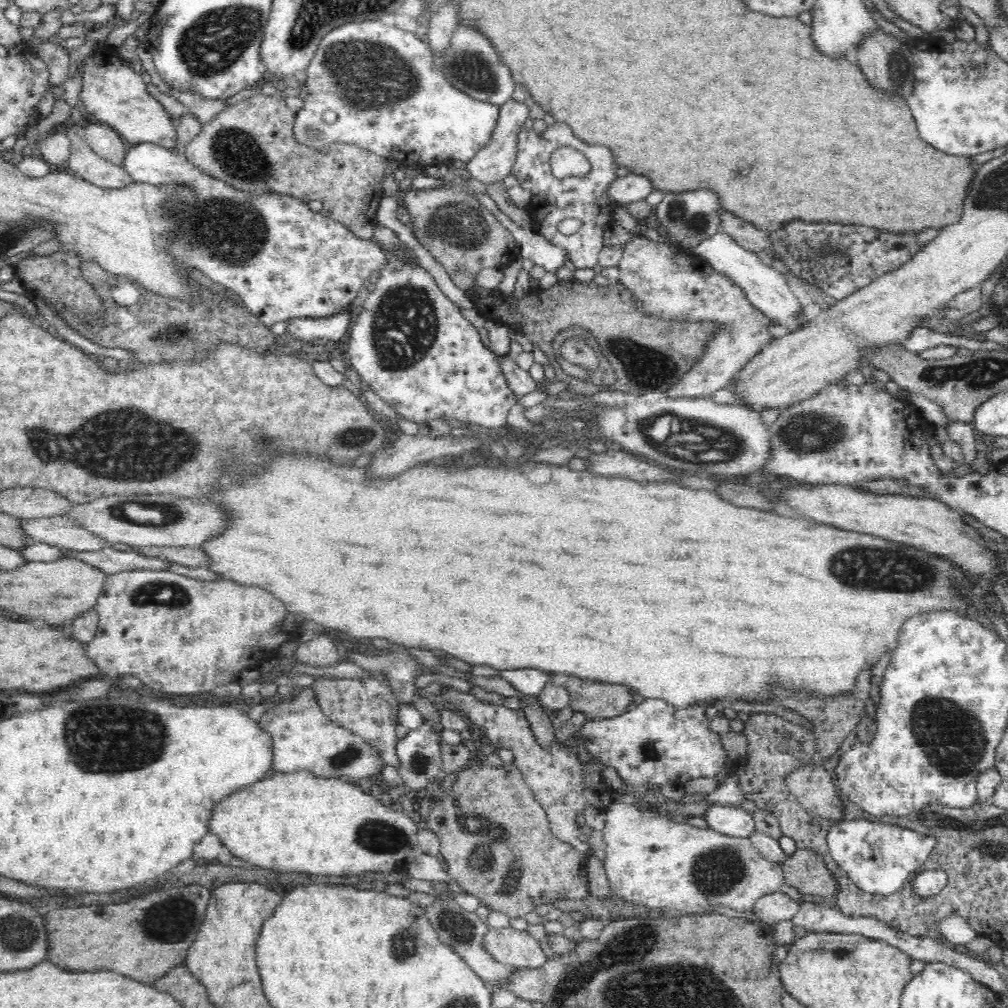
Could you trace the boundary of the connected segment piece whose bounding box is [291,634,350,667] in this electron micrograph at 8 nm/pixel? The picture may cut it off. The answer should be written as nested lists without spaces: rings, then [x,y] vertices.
[[[322,634],[316,640],[300,642],[291,660],[313,667],[323,667],[348,662],[350,659],[348,657],[340,658],[336,646],[332,642],[332,638],[328,638],[327,635]]]

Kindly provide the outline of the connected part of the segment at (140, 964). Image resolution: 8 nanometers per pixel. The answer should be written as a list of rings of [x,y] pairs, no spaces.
[[[188,885],[182,888],[164,889],[144,898],[136,898],[124,904],[104,904],[104,906],[78,906],[78,908],[58,908],[44,916],[48,954],[45,960],[70,972],[96,972],[102,964],[102,970],[112,970],[124,976],[130,976],[138,982],[154,982],[158,976],[164,976],[170,968],[185,962],[190,946],[196,940],[210,902],[212,890],[202,885]]]

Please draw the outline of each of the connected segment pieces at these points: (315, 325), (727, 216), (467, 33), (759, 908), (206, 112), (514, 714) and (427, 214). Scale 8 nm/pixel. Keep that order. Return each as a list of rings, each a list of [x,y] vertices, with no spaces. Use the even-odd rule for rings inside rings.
[[[338,313],[332,317],[317,319],[298,317],[290,319],[287,330],[292,336],[292,341],[296,342],[298,346],[318,340],[344,342],[352,323],[353,318],[350,314]]]
[[[721,209],[716,215],[720,217],[721,232],[732,237],[736,244],[750,249],[758,256],[768,254],[768,256],[774,260],[774,264],[772,264],[773,267],[780,271],[784,268],[784,263],[778,261],[778,259],[774,257],[774,253],[770,251],[768,231],[760,230],[754,223],[738,218],[724,209]]]
[[[460,26],[452,37],[449,49],[443,54],[443,59],[437,60],[437,65],[452,86],[476,100],[496,105],[498,108],[506,104],[515,91],[510,69],[502,64],[486,36],[478,34],[471,26]]]
[[[779,889],[759,898],[752,912],[764,922],[776,925],[782,920],[792,920],[799,912],[799,905]]]
[[[171,89],[171,95],[181,104],[186,107],[186,114],[190,113],[192,118],[196,119],[202,127],[211,123],[226,106],[226,100],[206,99],[198,93],[180,92],[176,89]]]
[[[442,687],[441,696],[450,704],[450,709],[462,711],[462,714],[466,714],[472,724],[477,724],[479,728],[484,726],[490,742],[513,752],[513,769],[522,773],[522,778],[534,798],[546,811],[549,827],[556,838],[562,841],[568,840],[568,844],[586,854],[591,846],[588,846],[588,842],[576,842],[576,840],[586,840],[580,838],[580,828],[576,826],[576,818],[591,806],[606,812],[609,803],[613,802],[615,791],[607,787],[602,778],[602,769],[605,766],[596,760],[592,765],[583,766],[578,759],[578,753],[571,748],[571,743],[560,745],[554,742],[549,749],[542,748],[520,708],[516,710],[504,705],[485,704],[473,695],[459,692],[452,687]]]
[[[452,173],[442,176],[441,180],[443,183],[428,189],[406,188],[401,197],[401,206],[409,214],[410,221],[406,225],[417,237],[418,243],[434,255],[434,259],[448,271],[450,279],[458,288],[469,292],[474,276],[482,268],[504,267],[519,258],[521,250],[513,234],[478,201],[476,194],[468,187],[468,180]]]

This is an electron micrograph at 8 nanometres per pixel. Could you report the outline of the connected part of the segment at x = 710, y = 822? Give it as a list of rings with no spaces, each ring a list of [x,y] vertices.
[[[710,803],[702,813],[702,818],[708,828],[724,833],[726,836],[746,838],[755,830],[752,815],[741,807]]]

